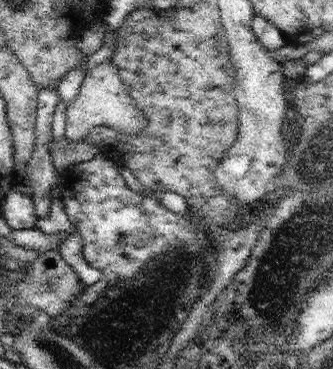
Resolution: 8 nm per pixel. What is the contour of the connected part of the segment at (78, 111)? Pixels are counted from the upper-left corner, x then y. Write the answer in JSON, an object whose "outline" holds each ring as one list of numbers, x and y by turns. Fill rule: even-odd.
{"outline":[[110,59,97,64,85,75,79,93,66,104,66,120,65,138,71,144,84,141,96,126,104,125,126,135,139,135,147,127,148,122,143,109,128,93,116,66]]}

